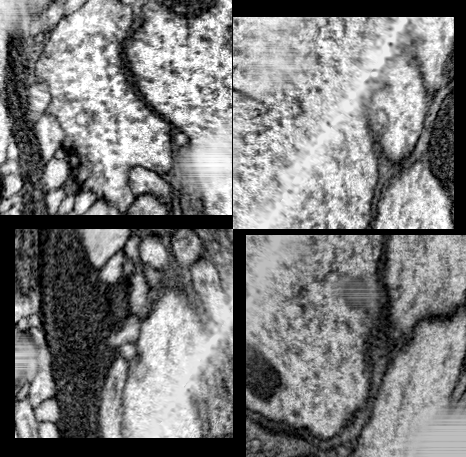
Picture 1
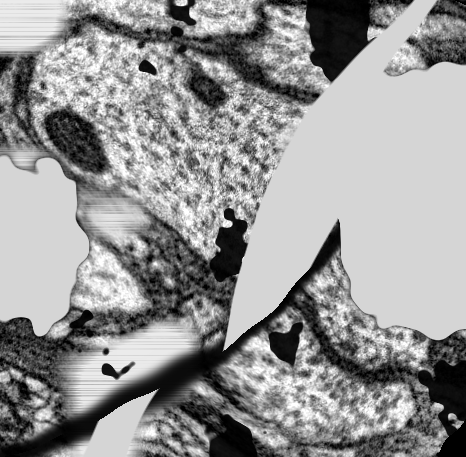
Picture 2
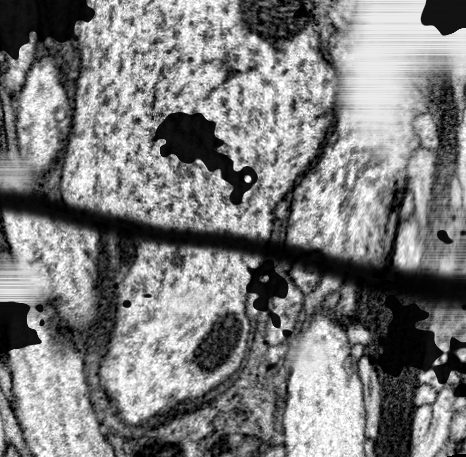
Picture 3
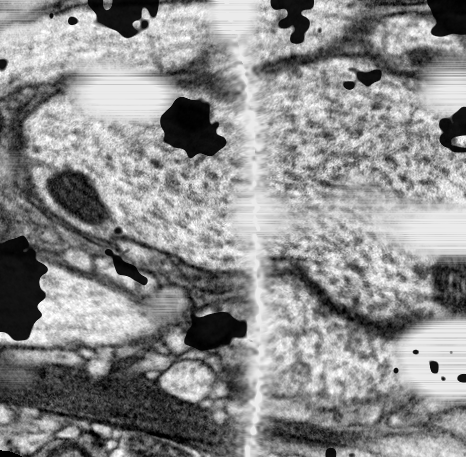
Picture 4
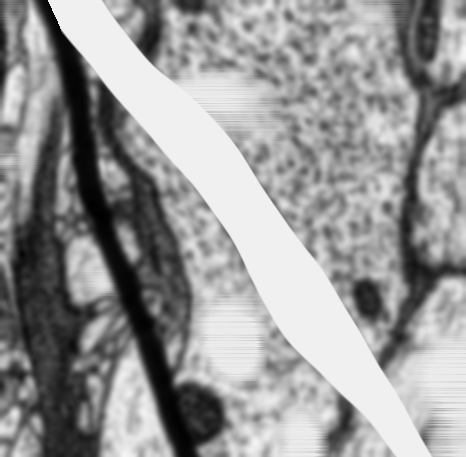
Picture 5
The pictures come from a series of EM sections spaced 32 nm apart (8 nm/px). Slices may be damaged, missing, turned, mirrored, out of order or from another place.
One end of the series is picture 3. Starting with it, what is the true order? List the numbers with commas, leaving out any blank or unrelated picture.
3, 1, 4, 2, 5

